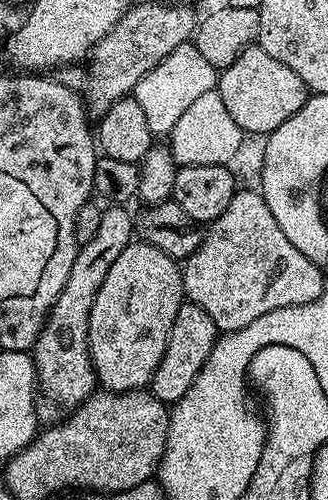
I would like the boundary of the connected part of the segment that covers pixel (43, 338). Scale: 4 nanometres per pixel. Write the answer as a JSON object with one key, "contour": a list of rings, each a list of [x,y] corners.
{"contour":[[[111,204],[103,210],[101,228],[97,228],[89,244],[79,246],[74,251],[73,261],[62,279],[63,291],[51,309],[47,311],[47,323],[33,347],[35,376],[38,389],[63,412],[77,409],[89,395],[96,393],[97,379],[89,356],[89,312],[97,292],[105,280],[105,272],[113,268],[113,260],[125,252],[136,233],[136,219],[123,204]]]}

